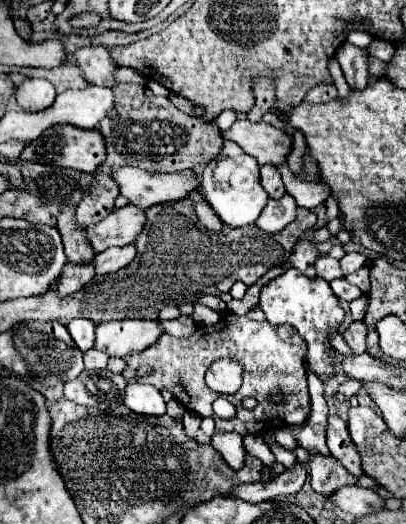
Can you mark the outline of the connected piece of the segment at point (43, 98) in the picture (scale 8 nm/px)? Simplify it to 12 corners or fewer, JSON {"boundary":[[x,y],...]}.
{"boundary":[[27,78],[17,86],[17,102],[27,112],[53,104],[49,80]]}

